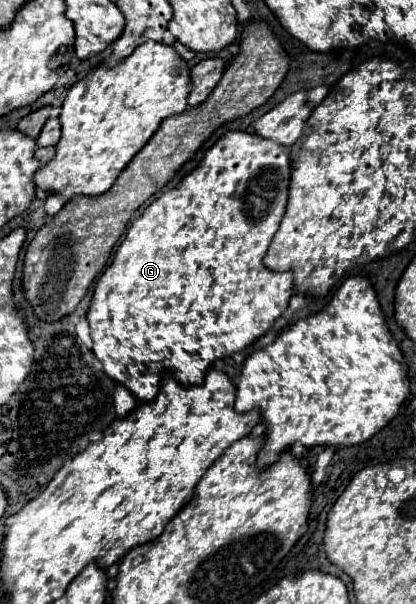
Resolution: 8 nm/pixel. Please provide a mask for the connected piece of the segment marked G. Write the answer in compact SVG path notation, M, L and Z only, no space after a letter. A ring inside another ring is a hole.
M227 132L211 150L207 150L203 162L189 176L183 178L179 188L169 190L167 194L161 194L159 200L155 200L151 206L147 206L147 210L127 230L125 240L121 242L121 246L115 252L113 264L97 280L93 298L89 304L87 322L89 322L91 338L93 338L93 354L103 364L105 374L109 374L121 386L125 386L129 392L133 392L135 398L139 398L141 402L151 402L155 398L155 394L159 394L159 386L167 374L173 376L183 386L201 384L205 380L205 372L213 366L215 360L227 358L233 352L245 350L257 338L261 338L267 330L271 330L275 320L289 306L289 298L293 296L293 273L291 271L273 272L263 266L267 248L281 224L283 212L285 212L289 176L291 176L291 166L289 166L289 150L287 148L283 148L281 144L277 144L273 140L263 140L257 134Z

